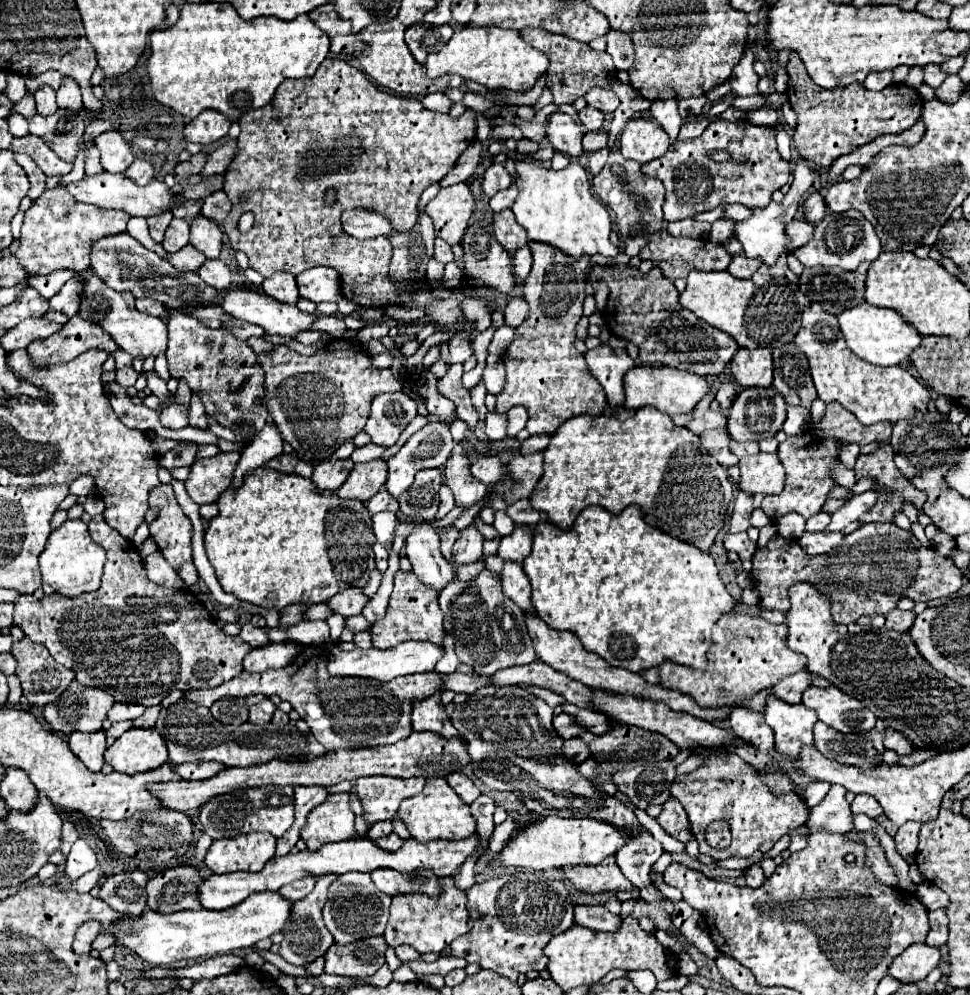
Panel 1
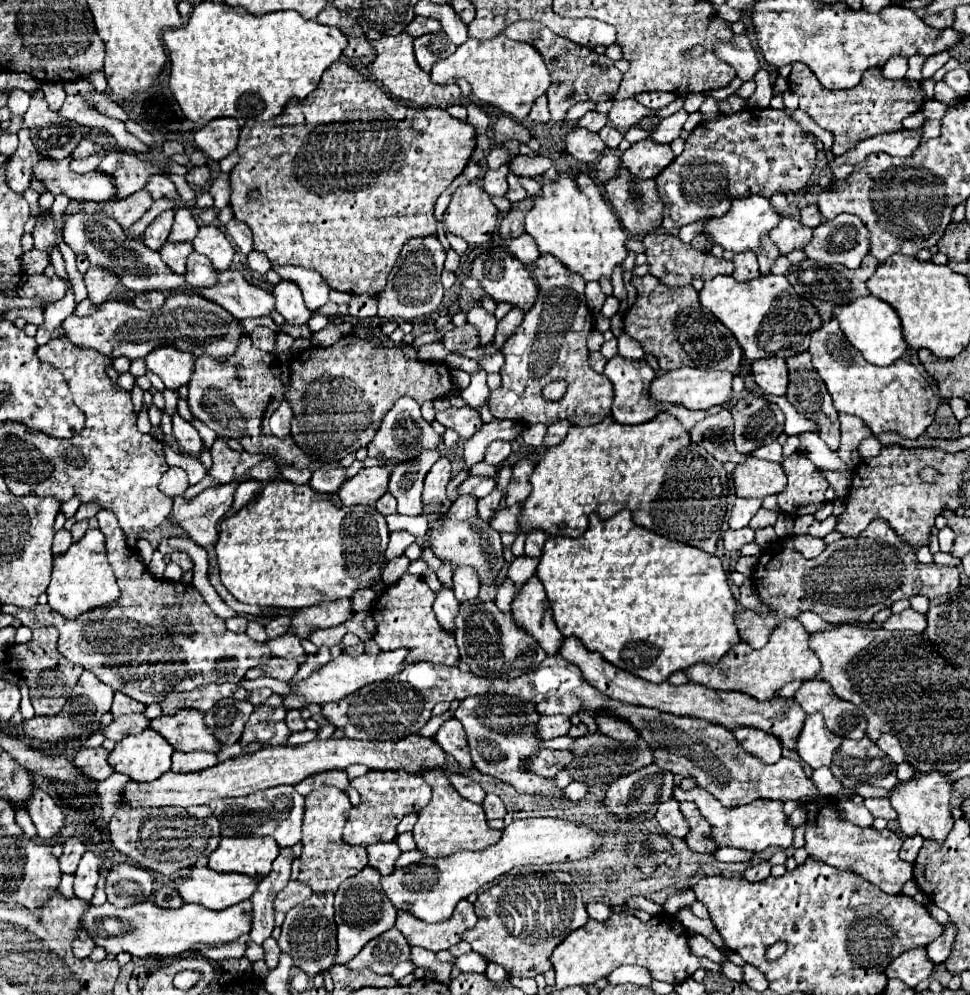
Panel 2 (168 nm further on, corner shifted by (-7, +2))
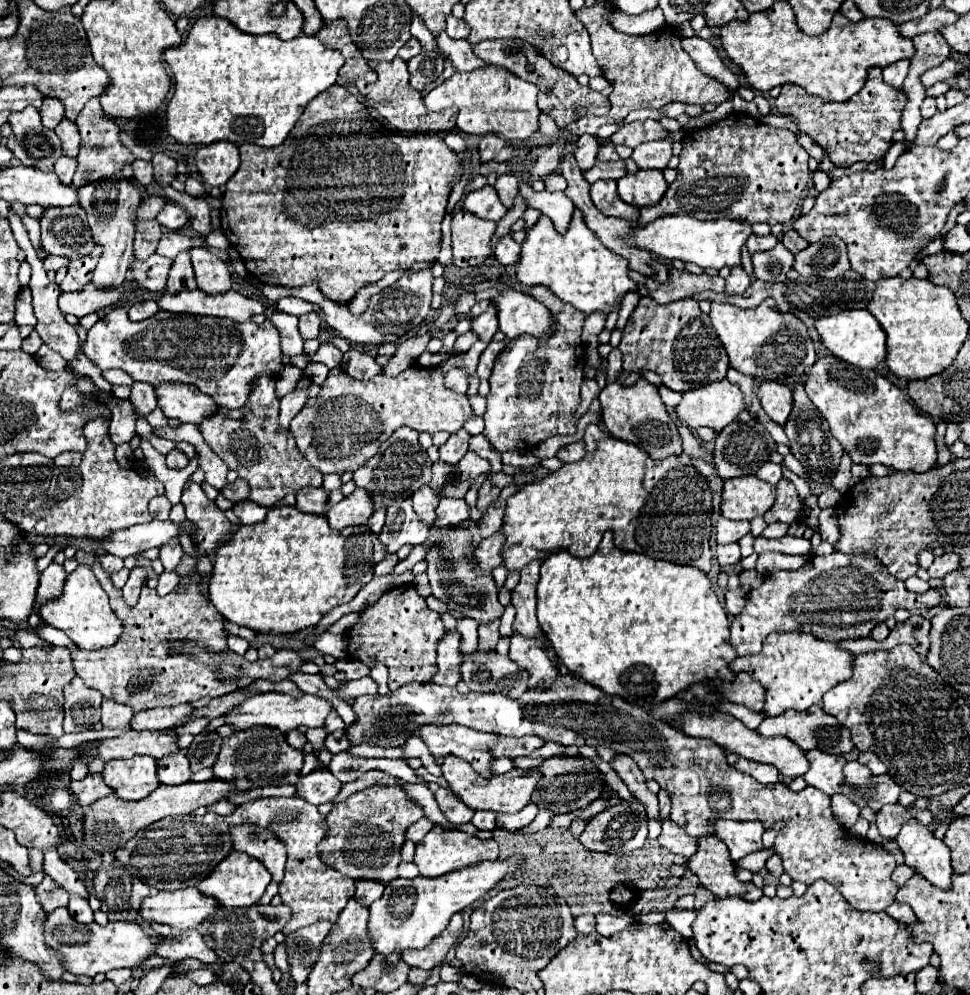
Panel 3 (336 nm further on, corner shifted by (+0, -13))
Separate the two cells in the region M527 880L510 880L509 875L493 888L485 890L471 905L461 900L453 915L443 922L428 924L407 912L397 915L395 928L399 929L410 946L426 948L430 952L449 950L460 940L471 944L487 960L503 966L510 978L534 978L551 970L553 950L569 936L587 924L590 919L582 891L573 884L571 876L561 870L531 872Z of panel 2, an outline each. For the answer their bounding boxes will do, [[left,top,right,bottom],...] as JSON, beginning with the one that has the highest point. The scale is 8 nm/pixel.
[[462,870,590,978],[395,899,476,953]]

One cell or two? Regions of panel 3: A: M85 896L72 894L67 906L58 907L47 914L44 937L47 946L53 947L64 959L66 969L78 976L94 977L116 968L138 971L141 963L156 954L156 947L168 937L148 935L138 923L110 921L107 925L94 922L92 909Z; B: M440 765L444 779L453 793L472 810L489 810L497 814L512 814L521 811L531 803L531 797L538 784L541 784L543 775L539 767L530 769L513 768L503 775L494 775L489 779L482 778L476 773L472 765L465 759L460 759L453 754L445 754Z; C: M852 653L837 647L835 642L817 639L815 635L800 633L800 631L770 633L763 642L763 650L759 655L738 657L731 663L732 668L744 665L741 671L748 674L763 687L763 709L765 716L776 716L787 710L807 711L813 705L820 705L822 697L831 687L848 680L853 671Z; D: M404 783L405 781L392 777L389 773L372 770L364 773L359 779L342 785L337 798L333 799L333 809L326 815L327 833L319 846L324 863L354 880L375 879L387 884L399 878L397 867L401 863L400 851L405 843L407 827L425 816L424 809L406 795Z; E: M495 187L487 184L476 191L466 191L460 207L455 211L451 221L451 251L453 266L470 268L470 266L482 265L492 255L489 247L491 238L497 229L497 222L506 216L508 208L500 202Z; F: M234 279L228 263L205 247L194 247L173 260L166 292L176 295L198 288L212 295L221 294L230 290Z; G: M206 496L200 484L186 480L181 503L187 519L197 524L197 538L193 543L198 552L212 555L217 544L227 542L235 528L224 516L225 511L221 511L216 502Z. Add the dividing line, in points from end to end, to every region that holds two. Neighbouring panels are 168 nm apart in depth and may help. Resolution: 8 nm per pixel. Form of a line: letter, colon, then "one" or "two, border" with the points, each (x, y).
A: two, border (67, 906), (67, 910), (80, 922), (93, 922)
B: one
C: one
D: two, border (402, 788), (394, 785), (374, 784), (352, 792), (334, 804)
E: two, border (460, 207), (473, 212), (481, 218), (491, 219), (496, 222)
F: two, border (189, 252), (195, 283), (198, 287)
G: one

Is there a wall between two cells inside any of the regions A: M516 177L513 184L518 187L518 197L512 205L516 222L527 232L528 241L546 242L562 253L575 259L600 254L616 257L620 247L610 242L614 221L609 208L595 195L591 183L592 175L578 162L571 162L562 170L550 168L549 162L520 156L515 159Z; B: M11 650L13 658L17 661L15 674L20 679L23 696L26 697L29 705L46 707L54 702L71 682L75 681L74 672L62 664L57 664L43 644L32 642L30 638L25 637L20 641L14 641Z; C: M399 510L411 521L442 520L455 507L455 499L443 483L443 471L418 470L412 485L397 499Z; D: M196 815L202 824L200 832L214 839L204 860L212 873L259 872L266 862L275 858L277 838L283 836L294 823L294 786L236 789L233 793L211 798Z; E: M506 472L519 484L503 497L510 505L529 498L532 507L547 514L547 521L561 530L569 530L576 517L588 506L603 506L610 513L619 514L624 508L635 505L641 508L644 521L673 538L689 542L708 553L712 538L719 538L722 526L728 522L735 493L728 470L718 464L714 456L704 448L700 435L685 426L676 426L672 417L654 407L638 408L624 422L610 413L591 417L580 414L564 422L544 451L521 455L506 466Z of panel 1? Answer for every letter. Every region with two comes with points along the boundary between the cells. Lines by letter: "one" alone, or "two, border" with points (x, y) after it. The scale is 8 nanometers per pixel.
A: one
B: one
C: two, border (443, 484), (440, 487), (434, 520)
D: two, border (276, 839), (269, 832), (250, 830), (233, 837), (223, 837), (214, 840)
E: two, border (543, 451), (543, 469), (529, 497)

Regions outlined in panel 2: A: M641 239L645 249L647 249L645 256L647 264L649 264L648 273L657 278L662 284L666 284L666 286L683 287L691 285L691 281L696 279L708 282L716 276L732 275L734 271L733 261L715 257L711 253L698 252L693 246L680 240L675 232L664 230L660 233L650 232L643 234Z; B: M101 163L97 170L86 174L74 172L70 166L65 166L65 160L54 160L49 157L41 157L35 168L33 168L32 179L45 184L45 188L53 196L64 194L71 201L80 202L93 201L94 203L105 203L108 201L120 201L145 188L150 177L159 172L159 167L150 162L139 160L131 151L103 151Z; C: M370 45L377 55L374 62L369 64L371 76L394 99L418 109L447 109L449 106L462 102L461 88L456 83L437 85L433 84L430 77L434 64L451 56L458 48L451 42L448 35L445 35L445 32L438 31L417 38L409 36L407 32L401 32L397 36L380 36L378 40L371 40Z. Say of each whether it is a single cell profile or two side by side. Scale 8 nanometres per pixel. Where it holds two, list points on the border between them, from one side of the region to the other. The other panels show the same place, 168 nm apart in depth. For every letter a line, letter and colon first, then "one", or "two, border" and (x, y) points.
A: one
B: two, border (97, 170), (112, 178), (115, 186), (112, 200)
C: two, border (414, 38), (413, 52), (416, 63), (429, 73)

